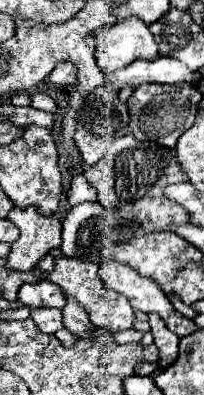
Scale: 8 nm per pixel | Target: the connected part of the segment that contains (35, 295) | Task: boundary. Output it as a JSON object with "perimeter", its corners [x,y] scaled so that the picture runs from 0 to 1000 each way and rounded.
{"perimeter":[[[255,714],[118,719],[88,739],[88,765],[137,780],[314,780],[314,739]]]}

